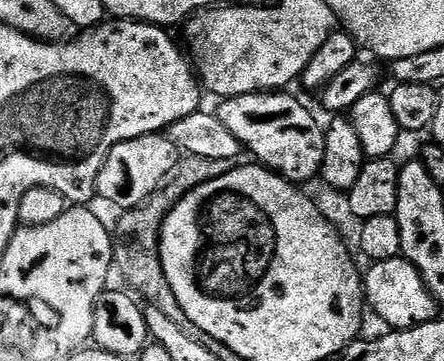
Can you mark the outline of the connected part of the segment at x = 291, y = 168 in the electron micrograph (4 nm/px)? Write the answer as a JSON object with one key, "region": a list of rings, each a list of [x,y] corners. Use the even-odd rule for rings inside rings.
{"region":[[[285,90],[257,91],[251,95],[237,95],[231,99],[222,99],[216,114],[224,125],[228,125],[228,133],[242,143],[247,152],[255,155],[261,166],[277,171],[284,179],[289,179],[295,185],[306,185],[309,179],[319,178],[322,162],[324,161],[324,141],[326,140],[326,127],[318,124],[318,119],[294,95],[286,95]]]}

